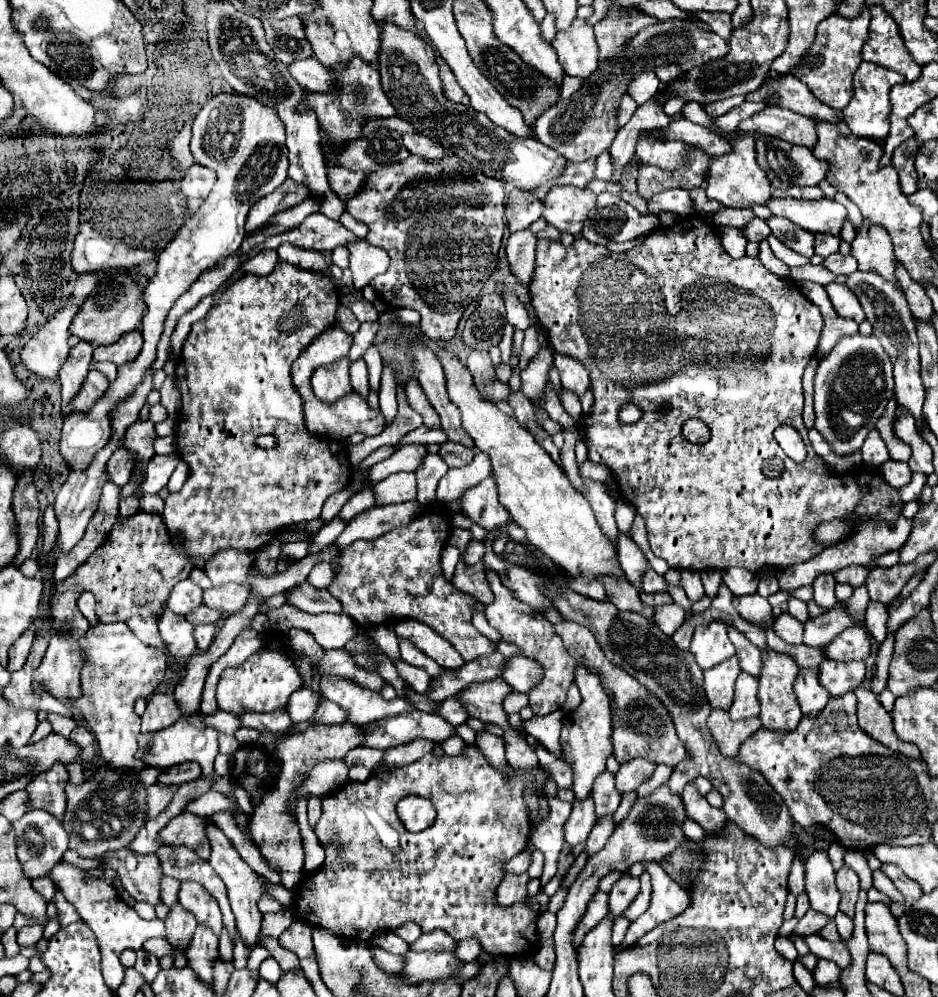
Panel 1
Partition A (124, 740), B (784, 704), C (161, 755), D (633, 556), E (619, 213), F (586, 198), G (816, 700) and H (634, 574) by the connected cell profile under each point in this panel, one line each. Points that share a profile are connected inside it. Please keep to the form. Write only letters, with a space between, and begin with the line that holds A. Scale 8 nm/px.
A
B
C
D H
E
F
G

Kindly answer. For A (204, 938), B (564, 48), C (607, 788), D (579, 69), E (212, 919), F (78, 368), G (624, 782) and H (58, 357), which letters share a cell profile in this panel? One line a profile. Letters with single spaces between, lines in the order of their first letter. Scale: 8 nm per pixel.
A
B D
C
E
F
G
H

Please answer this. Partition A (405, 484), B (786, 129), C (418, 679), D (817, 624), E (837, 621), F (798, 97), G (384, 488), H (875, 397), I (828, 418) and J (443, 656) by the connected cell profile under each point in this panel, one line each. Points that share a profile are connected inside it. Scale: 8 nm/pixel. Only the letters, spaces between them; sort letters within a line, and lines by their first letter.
A G
B
C
D E
F
H I
J

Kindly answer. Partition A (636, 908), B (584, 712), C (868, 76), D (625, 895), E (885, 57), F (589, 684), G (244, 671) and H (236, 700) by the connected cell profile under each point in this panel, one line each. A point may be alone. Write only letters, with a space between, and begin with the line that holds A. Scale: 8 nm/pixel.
A
B F
C
D
E
G H

